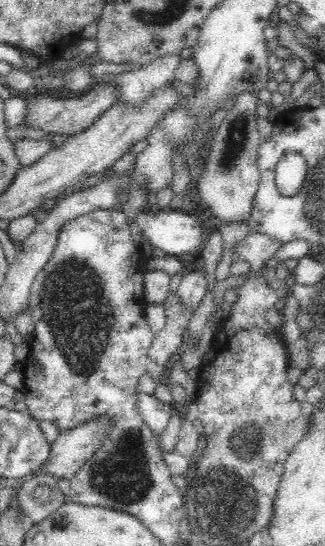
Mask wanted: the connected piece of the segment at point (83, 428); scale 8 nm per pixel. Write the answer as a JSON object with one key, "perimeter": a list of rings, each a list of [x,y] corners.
{"perimeter":[[[108,418],[83,421],[72,430],[61,431],[50,444],[50,457],[34,474],[48,472],[57,480],[72,480],[79,469],[98,451],[106,431],[110,427]]]}

